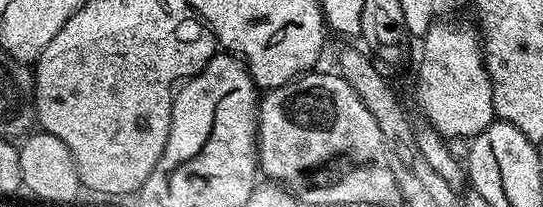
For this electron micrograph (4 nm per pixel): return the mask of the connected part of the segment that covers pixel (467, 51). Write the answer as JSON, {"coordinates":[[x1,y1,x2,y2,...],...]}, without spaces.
{"coordinates":[[435,21,421,39,422,59,418,62,418,106,424,117,430,121,434,130,439,130,441,137,446,140,475,138,484,128,495,121,496,115,492,104,492,88,490,77,486,71,484,57,484,42,479,31,474,30,466,22]]}

